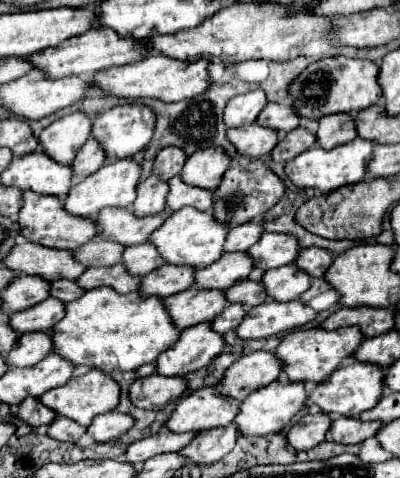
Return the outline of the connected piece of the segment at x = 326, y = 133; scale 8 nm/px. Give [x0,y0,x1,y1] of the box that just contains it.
[316,113,356,149]

